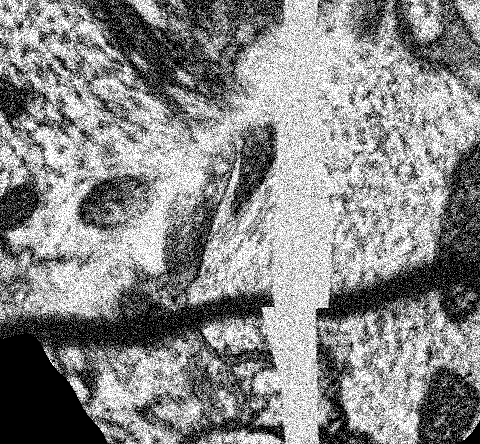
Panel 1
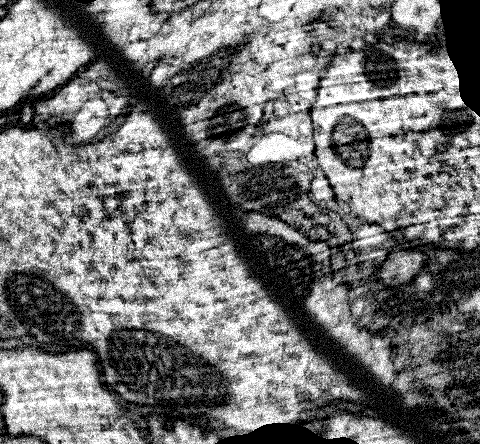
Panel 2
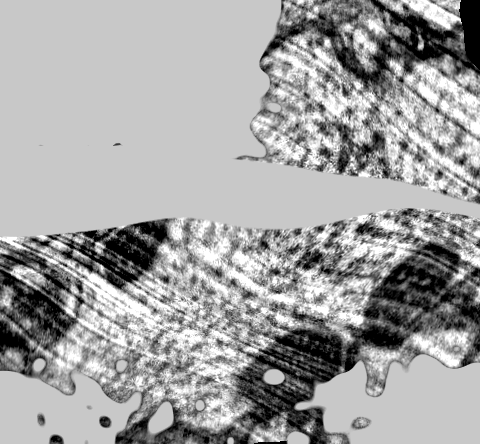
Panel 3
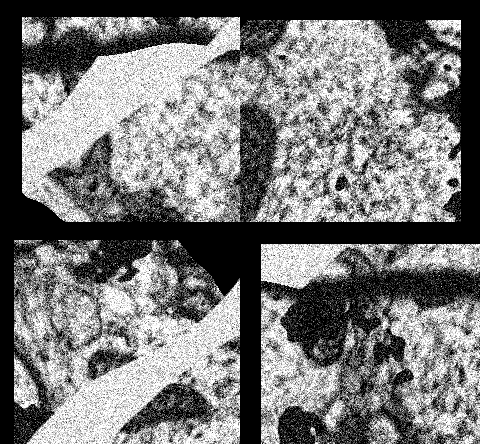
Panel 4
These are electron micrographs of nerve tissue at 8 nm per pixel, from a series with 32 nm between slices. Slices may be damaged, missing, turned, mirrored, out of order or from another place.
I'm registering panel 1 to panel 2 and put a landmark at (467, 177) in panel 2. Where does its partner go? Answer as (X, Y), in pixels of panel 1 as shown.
(35, 47)

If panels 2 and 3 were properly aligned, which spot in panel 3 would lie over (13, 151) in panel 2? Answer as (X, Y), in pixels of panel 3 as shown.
(437, 90)

